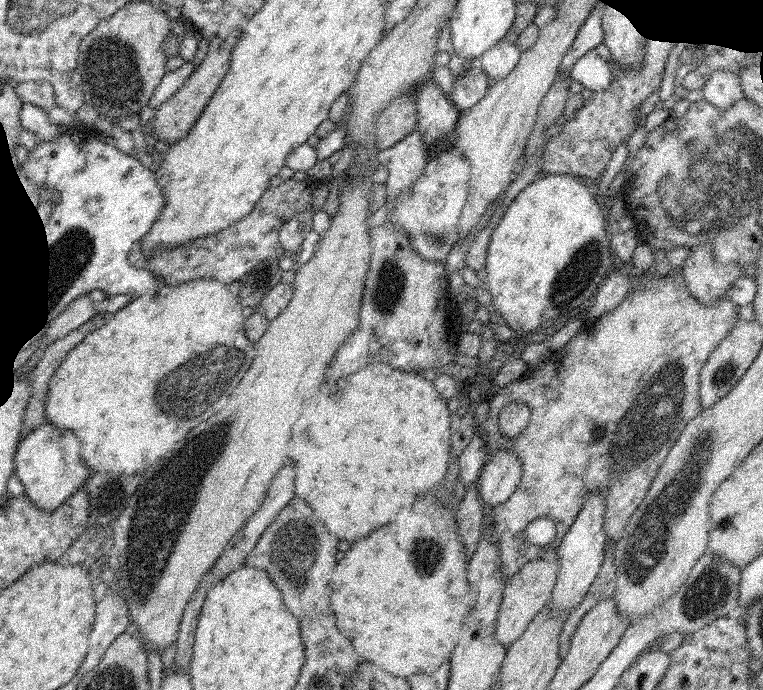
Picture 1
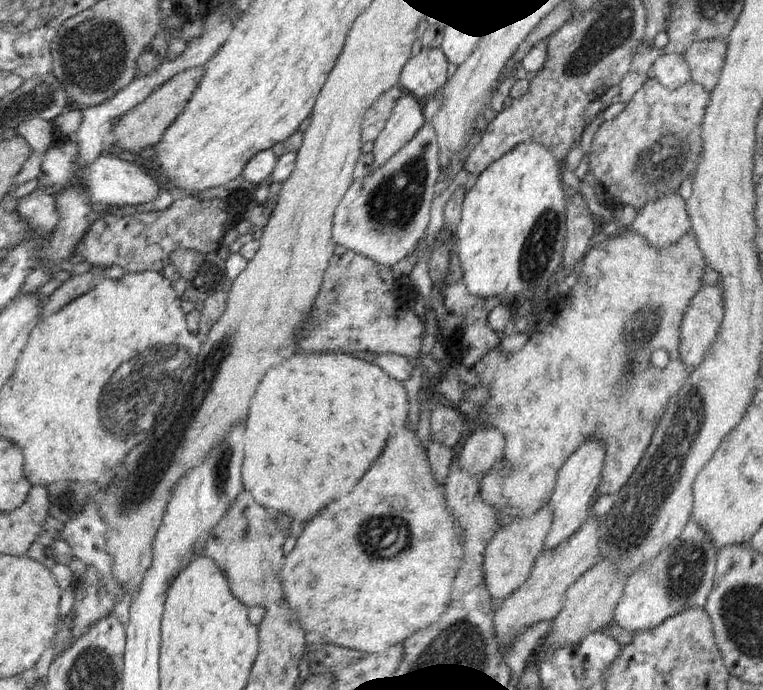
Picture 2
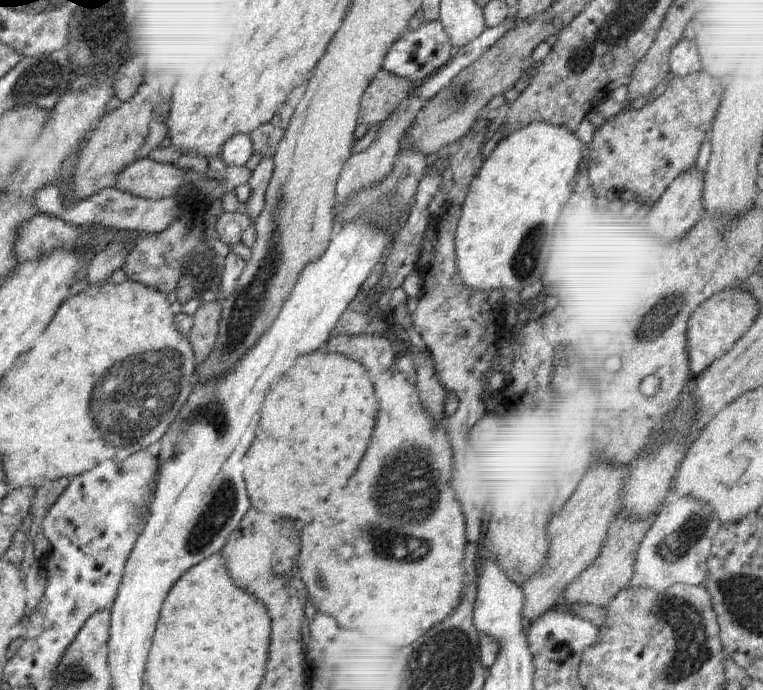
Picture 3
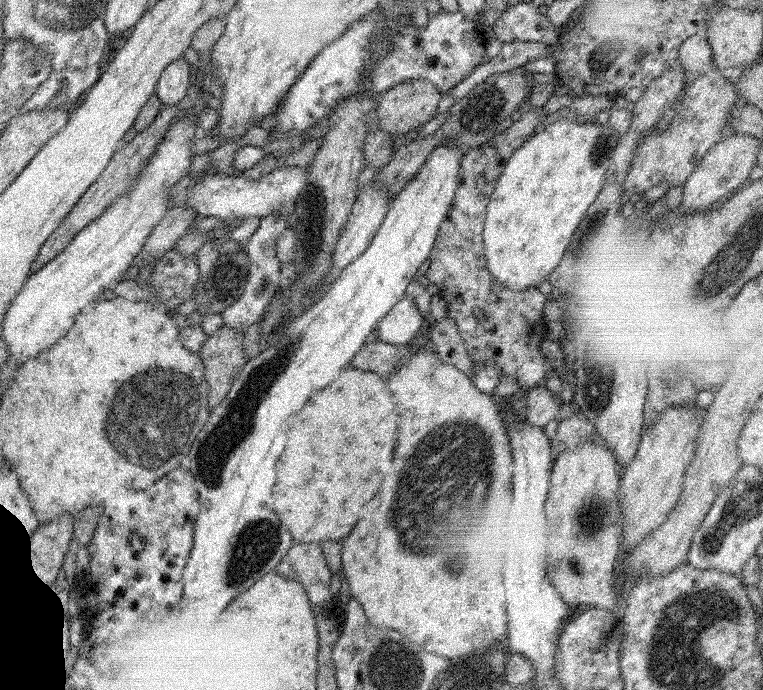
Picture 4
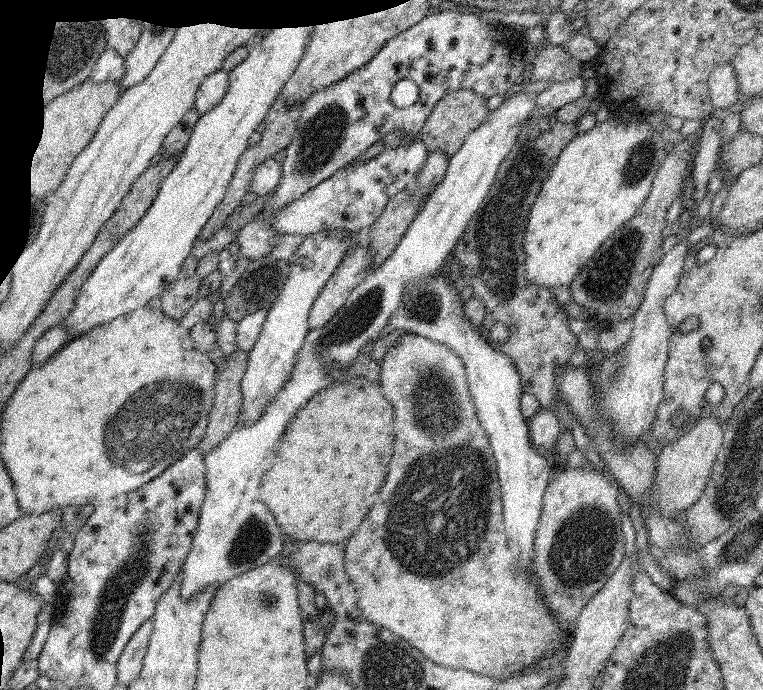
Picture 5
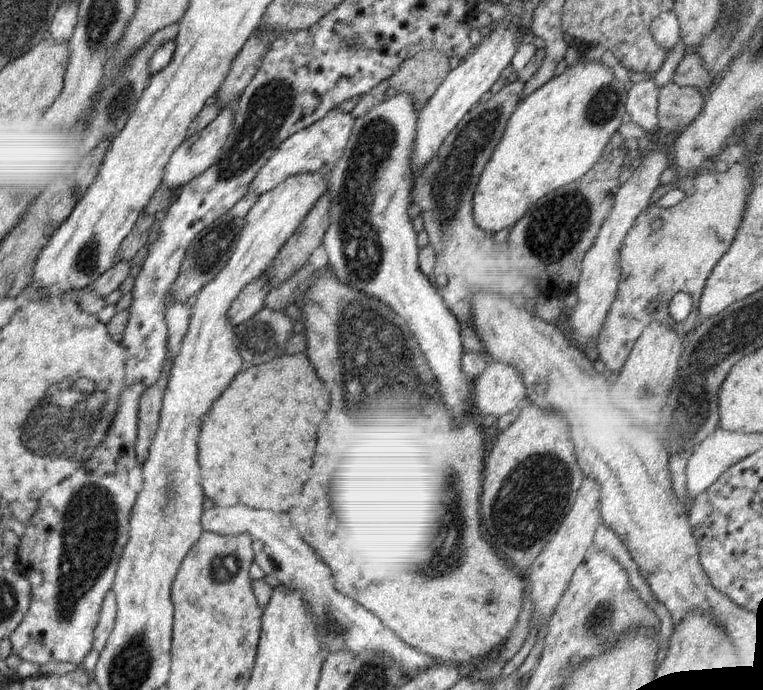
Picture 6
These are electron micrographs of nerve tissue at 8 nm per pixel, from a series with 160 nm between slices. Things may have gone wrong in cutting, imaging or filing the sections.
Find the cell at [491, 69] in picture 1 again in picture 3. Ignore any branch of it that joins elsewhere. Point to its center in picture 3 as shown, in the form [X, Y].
[463, 18]

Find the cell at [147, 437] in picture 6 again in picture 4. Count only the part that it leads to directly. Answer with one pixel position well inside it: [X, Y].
[223, 357]

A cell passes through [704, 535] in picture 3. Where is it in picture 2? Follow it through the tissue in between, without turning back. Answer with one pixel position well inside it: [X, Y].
[683, 577]

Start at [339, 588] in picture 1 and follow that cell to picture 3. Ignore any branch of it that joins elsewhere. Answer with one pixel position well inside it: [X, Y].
[402, 499]

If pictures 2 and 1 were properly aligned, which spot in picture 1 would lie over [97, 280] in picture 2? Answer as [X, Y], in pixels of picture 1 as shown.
[132, 299]

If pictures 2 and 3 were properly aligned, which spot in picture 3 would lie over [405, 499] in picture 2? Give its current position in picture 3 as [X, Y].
[401, 500]

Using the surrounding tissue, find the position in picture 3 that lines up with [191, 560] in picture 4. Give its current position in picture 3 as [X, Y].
[142, 532]

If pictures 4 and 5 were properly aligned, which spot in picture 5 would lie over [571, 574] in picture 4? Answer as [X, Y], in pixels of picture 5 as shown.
[568, 606]

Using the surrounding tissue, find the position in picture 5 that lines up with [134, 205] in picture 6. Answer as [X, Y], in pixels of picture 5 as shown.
[192, 226]

